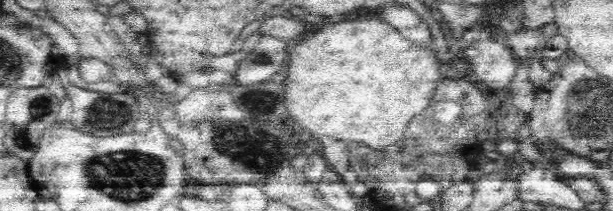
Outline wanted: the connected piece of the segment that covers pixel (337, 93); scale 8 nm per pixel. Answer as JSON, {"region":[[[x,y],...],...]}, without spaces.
{"region":[[[363,17],[361,20],[345,20],[338,21],[335,25],[323,25],[311,39],[305,39],[303,43],[297,43],[297,45],[293,45],[293,43],[290,45],[289,49],[293,49],[293,51],[289,51],[291,55],[288,53],[289,61],[285,65],[286,69],[289,67],[287,69],[287,109],[289,109],[289,115],[303,125],[302,129],[307,129],[312,139],[321,140],[321,137],[325,137],[329,141],[329,137],[333,137],[333,139],[347,143],[365,144],[371,149],[385,149],[385,147],[403,139],[409,125],[409,119],[413,119],[415,115],[419,115],[432,104],[435,91],[443,79],[442,63],[437,59],[435,52],[427,47],[430,47],[427,46],[427,43],[411,43],[409,39],[403,38],[398,29],[385,22],[381,17]]]}

